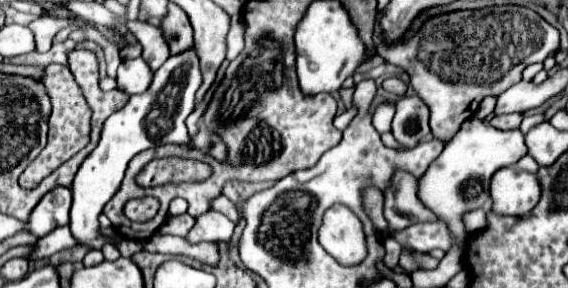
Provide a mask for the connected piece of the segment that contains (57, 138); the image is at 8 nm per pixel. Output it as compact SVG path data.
M48 64L40 82L46 86L46 92L48 92L52 102L50 120L48 120L48 126L50 126L50 130L48 130L48 144L38 154L38 158L20 174L20 186L22 188L38 186L60 164L64 164L78 150L82 150L88 144L88 138L90 138L90 108L88 108L88 104L86 104L86 100L82 96L80 86L76 84L72 72L66 66Z

